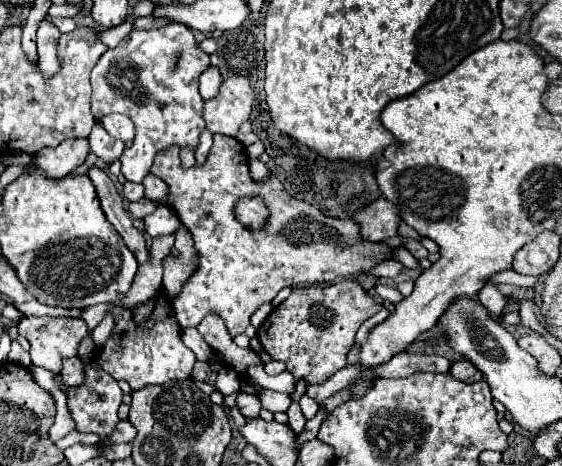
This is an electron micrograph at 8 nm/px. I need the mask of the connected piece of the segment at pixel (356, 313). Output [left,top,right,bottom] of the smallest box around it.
[257,281,383,383]

